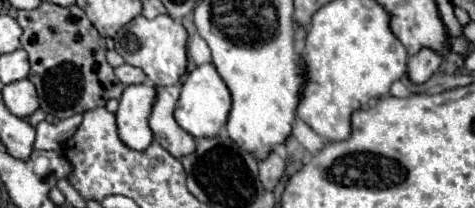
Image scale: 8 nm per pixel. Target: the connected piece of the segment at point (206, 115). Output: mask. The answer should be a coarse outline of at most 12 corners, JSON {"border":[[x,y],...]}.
{"border":[[214,64],[182,84],[174,118],[194,138],[226,124],[230,92]]}

